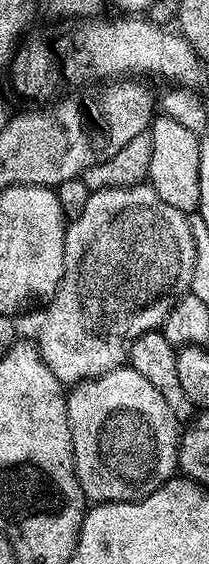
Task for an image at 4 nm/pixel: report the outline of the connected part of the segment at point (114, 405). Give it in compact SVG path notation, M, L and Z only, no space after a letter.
M122 366L92 380L82 380L68 393L69 425L75 470L86 501L93 504L118 504L147 498L159 486L174 479L177 467L179 421L171 414L171 406L163 402L163 394L134 368Z

